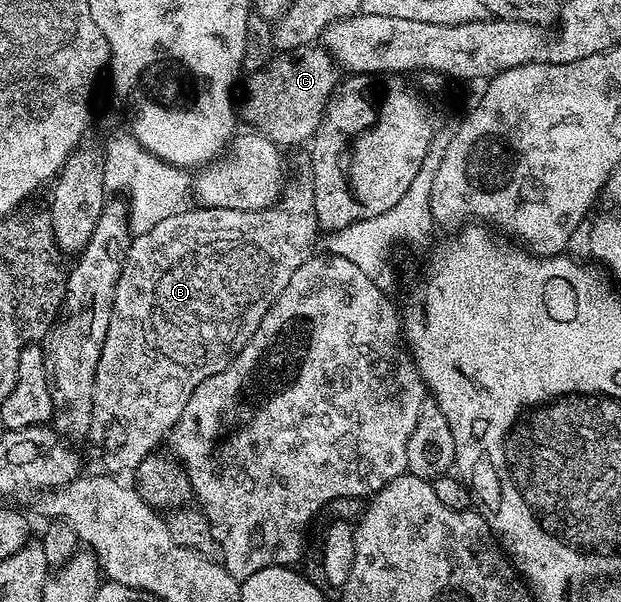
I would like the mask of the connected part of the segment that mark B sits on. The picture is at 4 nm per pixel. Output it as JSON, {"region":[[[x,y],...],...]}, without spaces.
{"region":[[[303,170],[294,176],[295,173],[286,181],[279,201],[265,210],[246,212],[245,210],[195,206],[175,217],[162,219],[147,233],[141,233],[132,239],[131,245],[127,248],[127,256],[123,259],[121,278],[117,282],[117,294],[113,298],[113,314],[109,318],[105,346],[101,346],[101,362],[97,362],[97,374],[93,386],[93,418],[91,419],[89,440],[95,443],[96,450],[103,455],[103,464],[107,467],[104,469],[108,473],[130,473],[142,460],[158,449],[155,447],[162,440],[164,443],[165,437],[177,422],[177,418],[181,418],[181,410],[185,410],[185,402],[189,402],[189,394],[193,394],[193,390],[197,390],[197,386],[201,386],[201,382],[205,382],[205,378],[225,370],[225,366],[229,366],[229,362],[233,362],[233,358],[249,342],[249,338],[253,338],[257,326],[261,326],[261,318],[265,318],[265,314],[269,310],[269,306],[273,306],[277,294],[281,294],[281,290],[285,290],[289,278],[293,278],[293,274],[297,274],[299,267],[316,251],[315,239],[319,235],[321,236],[321,229],[313,198],[311,174],[310,171]]]}

